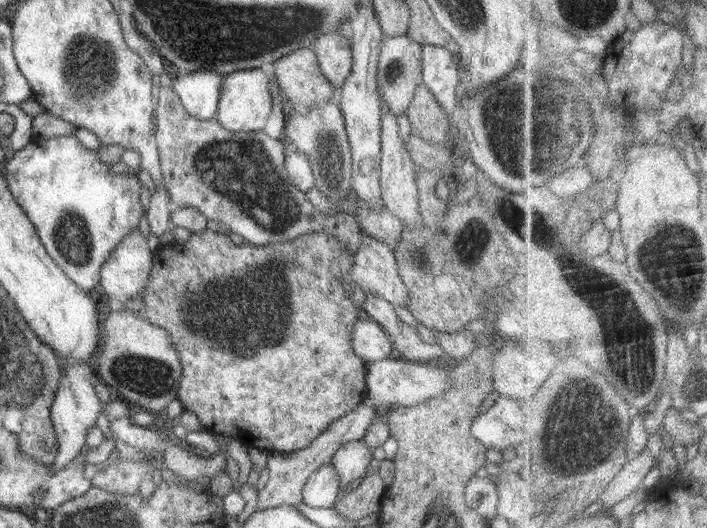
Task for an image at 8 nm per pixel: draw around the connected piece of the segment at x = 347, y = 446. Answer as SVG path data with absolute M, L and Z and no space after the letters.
M364 438L346 442L336 450L331 460L339 473L342 490L349 490L368 474L372 453Z

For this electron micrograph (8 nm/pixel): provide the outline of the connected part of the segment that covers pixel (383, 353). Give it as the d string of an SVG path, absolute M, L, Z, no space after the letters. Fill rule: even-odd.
M355 320L351 335L352 347L365 364L380 362L395 356L394 344L389 334L376 322Z

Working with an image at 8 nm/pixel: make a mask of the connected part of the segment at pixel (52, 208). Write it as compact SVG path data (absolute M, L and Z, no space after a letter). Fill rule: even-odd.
M35 135L28 145L15 151L12 158L6 160L4 176L10 192L34 224L46 252L72 282L86 292L93 290L100 281L102 265L110 253L124 237L132 235L140 217L145 214L137 174L112 172L108 169L109 165L100 160L98 152L82 145L75 135L48 139Z

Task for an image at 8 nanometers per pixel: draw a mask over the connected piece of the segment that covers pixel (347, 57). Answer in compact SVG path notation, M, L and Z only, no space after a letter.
M333 31L321 34L314 40L313 49L322 74L336 89L340 88L350 76L352 68L350 40Z

